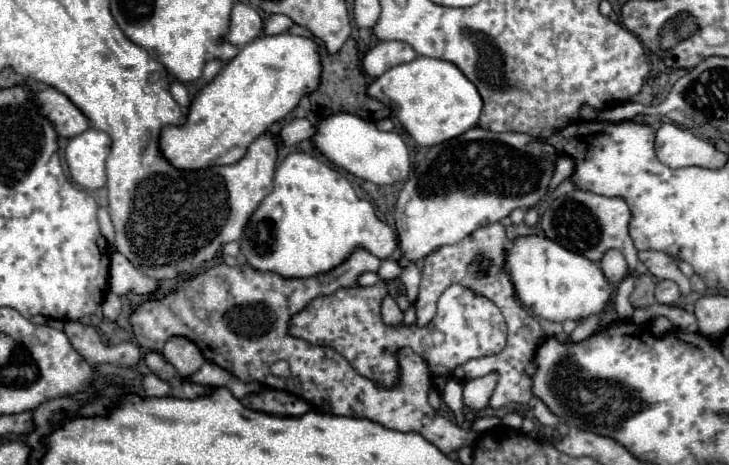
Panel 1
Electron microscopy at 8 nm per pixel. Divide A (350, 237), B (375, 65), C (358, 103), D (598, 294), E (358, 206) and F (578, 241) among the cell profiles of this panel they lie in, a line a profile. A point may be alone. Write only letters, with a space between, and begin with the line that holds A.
A E
B
C
D
F

